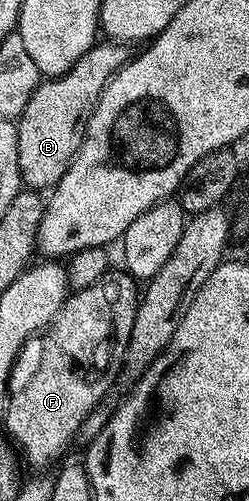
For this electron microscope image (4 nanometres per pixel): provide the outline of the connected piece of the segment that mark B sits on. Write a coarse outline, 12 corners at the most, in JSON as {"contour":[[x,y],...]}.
{"contour":[[97,41],[44,78],[17,120],[20,180],[65,177],[89,117],[129,61]]}

